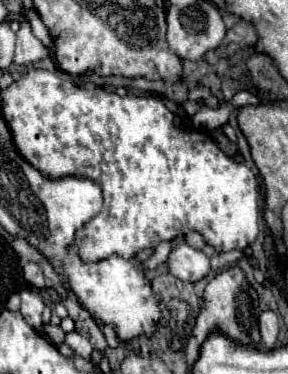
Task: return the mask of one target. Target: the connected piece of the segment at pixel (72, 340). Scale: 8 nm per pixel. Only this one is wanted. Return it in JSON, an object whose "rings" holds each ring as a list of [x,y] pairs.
{"rings":[[[69,332],[65,334],[65,344],[71,346],[71,350],[77,354],[77,356],[83,356],[83,358],[89,358],[91,352],[93,352],[93,346],[89,344],[89,340],[85,336],[81,336],[79,332]]]}

